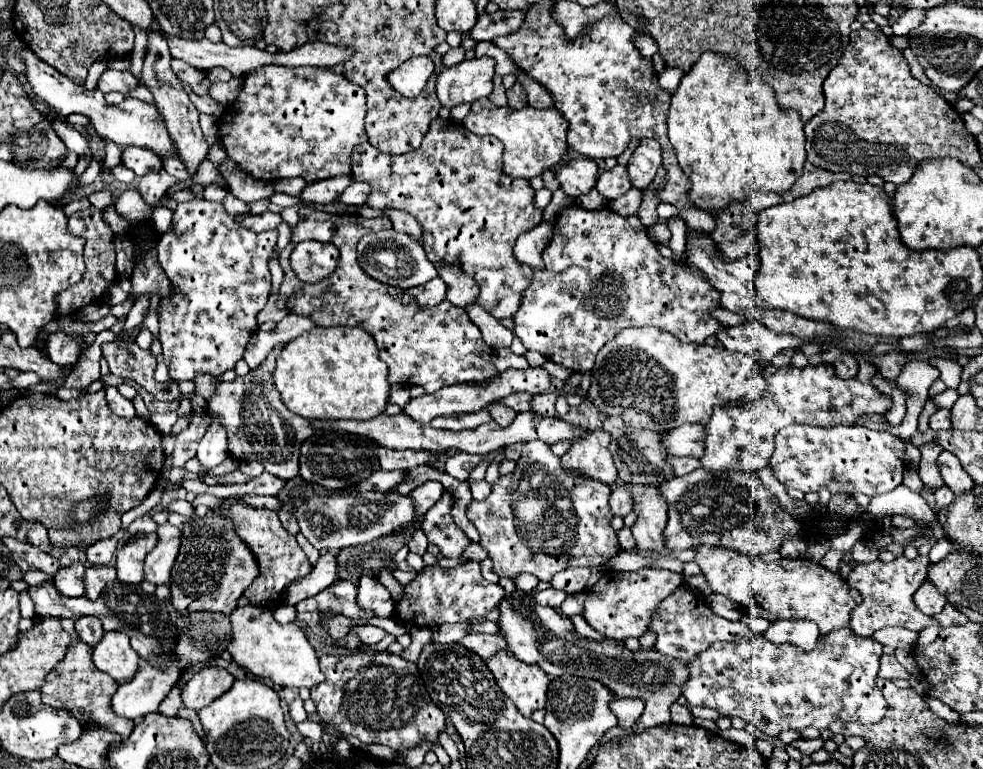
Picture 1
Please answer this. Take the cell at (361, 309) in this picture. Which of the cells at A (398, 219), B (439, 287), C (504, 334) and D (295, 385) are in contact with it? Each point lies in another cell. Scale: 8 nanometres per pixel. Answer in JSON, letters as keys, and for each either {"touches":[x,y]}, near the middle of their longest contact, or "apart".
{"A":{"touches":[390,220]},"B":{"touches":[416,303]},"C":{"touches":[478,328]},"D":{"touches":[370,336]}}

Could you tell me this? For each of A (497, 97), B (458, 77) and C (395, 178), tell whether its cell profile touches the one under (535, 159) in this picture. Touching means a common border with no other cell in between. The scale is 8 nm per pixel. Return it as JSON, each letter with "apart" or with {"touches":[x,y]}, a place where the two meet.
{"A":{"touches":[496,104]},"B":{"touches":[479,99]},"C":{"touches":[502,152]}}

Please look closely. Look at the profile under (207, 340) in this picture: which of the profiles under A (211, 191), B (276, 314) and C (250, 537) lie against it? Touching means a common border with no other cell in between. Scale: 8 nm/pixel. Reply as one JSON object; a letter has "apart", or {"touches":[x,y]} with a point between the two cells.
{"A":{"touches":[211,200]},"B":{"touches":[260,310]},"C":"apart"}

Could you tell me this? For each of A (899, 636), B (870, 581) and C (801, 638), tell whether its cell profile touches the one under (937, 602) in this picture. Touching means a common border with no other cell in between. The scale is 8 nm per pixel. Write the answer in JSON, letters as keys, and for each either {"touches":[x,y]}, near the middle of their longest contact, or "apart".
{"A":"apart","B":{"touches":[916,605]},"C":"apart"}

